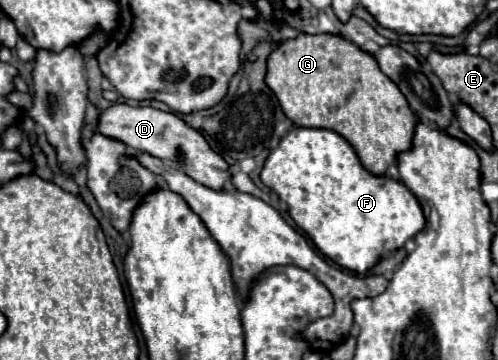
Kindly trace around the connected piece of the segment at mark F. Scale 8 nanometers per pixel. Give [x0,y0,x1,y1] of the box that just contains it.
[260,128,426,274]

